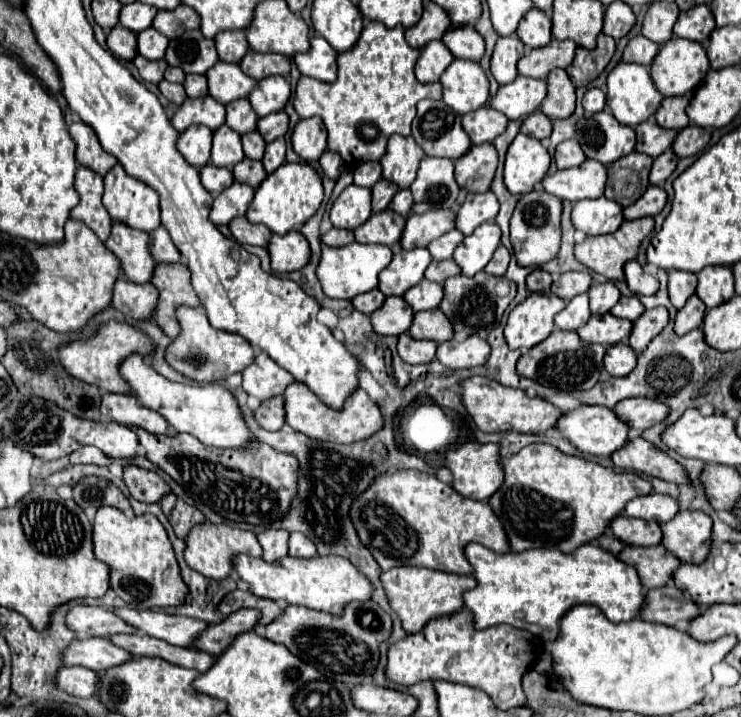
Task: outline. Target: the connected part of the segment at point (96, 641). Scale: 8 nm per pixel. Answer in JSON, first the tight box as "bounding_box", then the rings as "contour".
{"bounding_box":[61,637,131,671],"contour":[[[105,637],[77,639],[73,645],[69,645],[69,649],[65,649],[65,653],[61,653],[61,661],[65,661],[65,665],[81,665],[91,671],[103,671],[127,659],[131,659],[131,655],[125,649],[115,647]]]}

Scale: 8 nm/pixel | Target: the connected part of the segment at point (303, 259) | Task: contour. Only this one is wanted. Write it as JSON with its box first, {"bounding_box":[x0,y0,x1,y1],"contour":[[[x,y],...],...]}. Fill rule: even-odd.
{"bounding_box":[269,231,309,273],"contour":[[[289,231],[285,235],[273,235],[269,243],[271,269],[275,273],[291,273],[303,269],[309,263],[309,243],[299,231]]]}

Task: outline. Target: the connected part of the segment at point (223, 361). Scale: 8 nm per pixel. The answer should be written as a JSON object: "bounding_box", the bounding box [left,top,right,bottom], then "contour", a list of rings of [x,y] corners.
{"bounding_box":[165,307,255,383],"contour":[[[177,307],[177,321],[181,325],[179,335],[171,341],[165,351],[165,361],[179,371],[181,375],[199,381],[199,383],[213,383],[221,381],[233,373],[243,371],[255,359],[255,351],[243,337],[237,333],[225,333],[223,329],[215,329],[209,325],[207,315],[201,307]]]}

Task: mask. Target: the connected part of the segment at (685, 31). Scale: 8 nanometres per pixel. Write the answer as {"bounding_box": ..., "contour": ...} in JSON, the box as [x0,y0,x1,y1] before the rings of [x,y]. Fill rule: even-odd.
{"bounding_box":[673,5,717,45],"contour":[[[697,5],[697,7],[679,15],[679,19],[673,27],[673,33],[677,37],[691,39],[691,41],[707,45],[709,33],[713,33],[715,27],[717,25],[713,21],[713,13],[709,13],[709,7],[707,5]]]}

